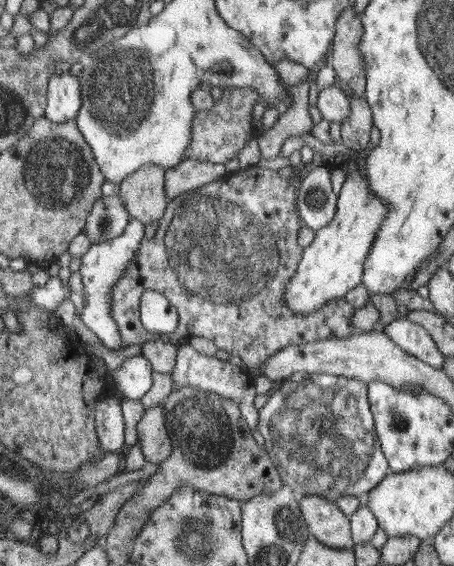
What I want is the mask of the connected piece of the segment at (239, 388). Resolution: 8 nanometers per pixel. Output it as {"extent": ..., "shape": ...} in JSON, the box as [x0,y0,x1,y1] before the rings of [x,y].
{"extent":[170,345,259,432],"shape":[[[179,345],[179,353],[177,353],[177,363],[173,373],[170,373],[174,379],[172,390],[182,389],[182,386],[192,386],[208,392],[220,394],[228,401],[236,402],[239,409],[242,411],[243,417],[247,420],[247,425],[256,432],[259,410],[254,406],[254,397],[257,395],[253,387],[253,380],[250,370],[246,372],[243,366],[233,366],[227,360],[220,360],[216,358],[215,354],[212,356],[205,356],[199,353],[192,346]]]}

